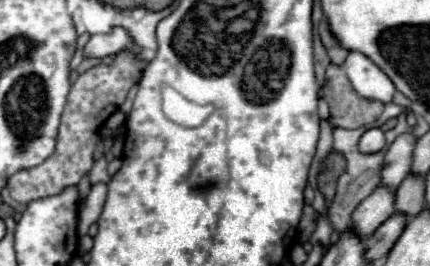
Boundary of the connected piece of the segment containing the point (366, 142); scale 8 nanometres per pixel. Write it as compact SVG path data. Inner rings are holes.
M370 128L366 130L366 136L360 138L360 150L366 152L366 154L374 154L374 152L380 152L386 144L386 138L384 138L384 132L380 128Z

